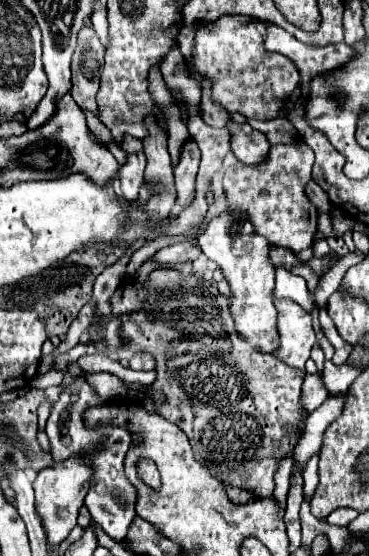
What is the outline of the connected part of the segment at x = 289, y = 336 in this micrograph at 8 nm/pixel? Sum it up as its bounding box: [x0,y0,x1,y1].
[274,299,316,369]

